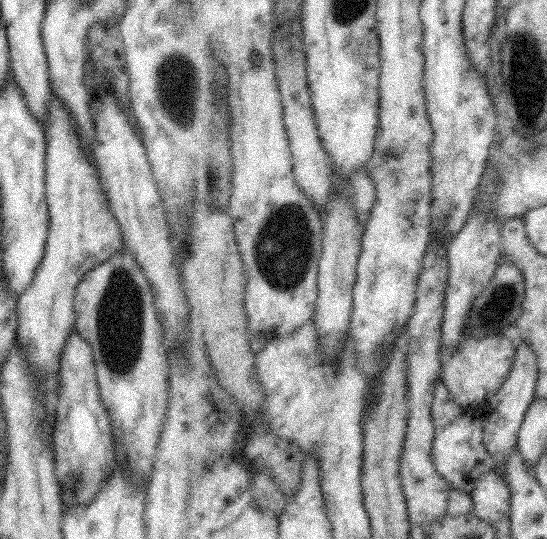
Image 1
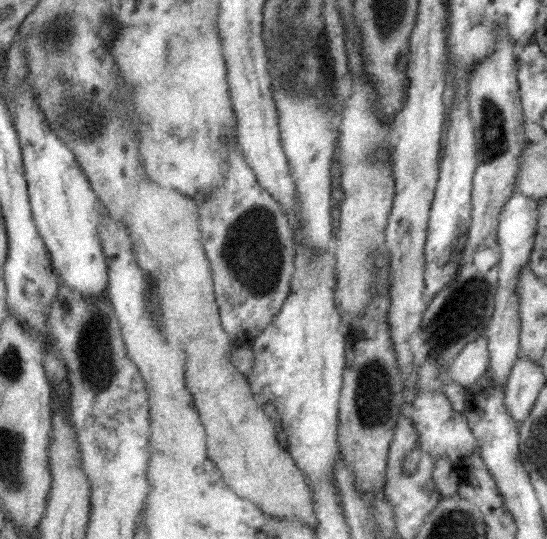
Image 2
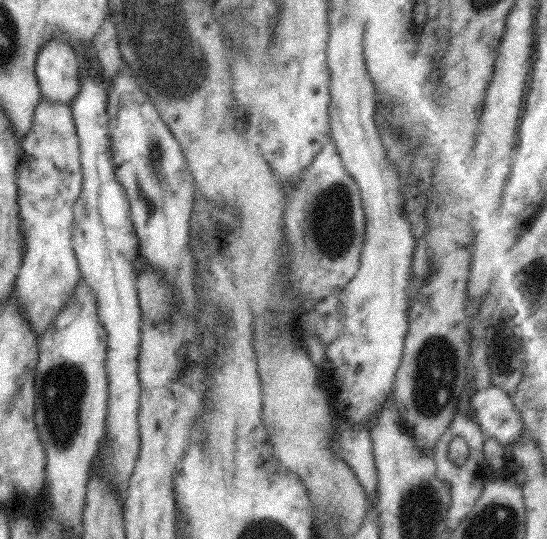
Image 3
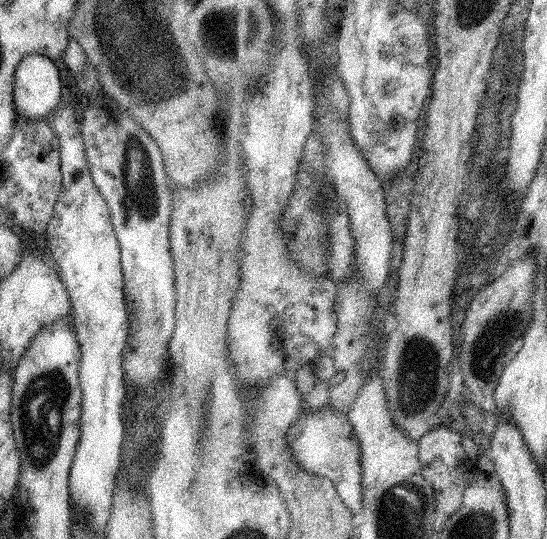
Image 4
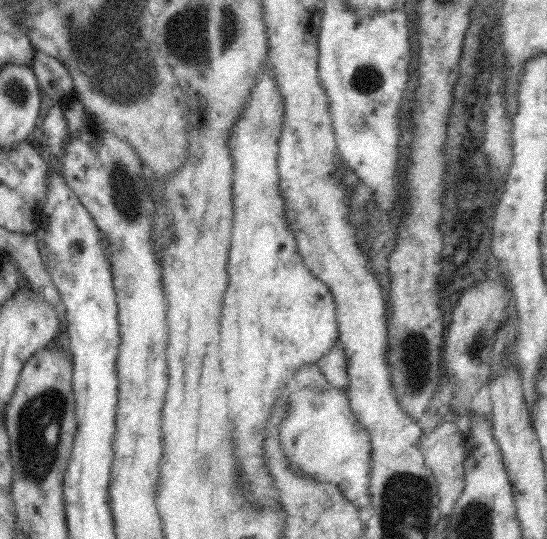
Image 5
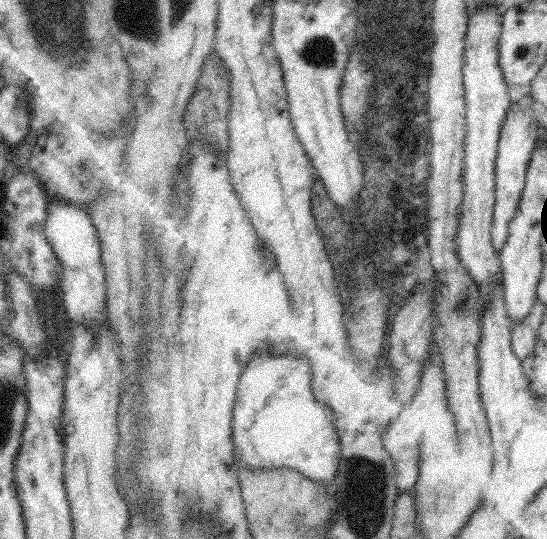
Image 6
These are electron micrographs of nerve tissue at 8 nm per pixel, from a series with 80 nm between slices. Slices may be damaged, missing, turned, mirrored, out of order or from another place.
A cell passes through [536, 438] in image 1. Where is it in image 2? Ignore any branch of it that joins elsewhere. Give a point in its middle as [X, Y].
[529, 378]

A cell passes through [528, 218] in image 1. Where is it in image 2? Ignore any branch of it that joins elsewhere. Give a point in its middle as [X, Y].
[518, 226]

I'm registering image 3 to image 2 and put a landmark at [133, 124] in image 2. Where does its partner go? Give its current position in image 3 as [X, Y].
[226, 82]

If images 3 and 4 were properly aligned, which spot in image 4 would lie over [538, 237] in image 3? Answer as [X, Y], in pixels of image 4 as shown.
[527, 256]

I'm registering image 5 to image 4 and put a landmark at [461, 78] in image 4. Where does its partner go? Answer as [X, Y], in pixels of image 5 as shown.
[437, 64]

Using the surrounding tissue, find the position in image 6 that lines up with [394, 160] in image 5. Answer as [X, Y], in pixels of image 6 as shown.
[344, 132]

